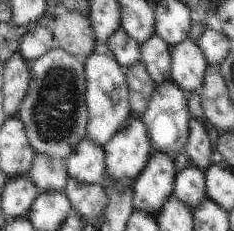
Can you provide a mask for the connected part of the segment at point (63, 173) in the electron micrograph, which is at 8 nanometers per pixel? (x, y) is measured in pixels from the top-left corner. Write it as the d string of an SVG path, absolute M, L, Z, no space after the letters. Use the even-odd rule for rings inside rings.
M34 153L28 173L39 194L49 193L49 191L64 191L65 185L67 185L68 173L65 158Z

